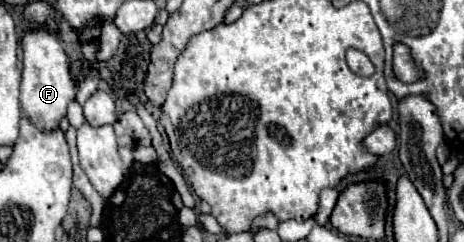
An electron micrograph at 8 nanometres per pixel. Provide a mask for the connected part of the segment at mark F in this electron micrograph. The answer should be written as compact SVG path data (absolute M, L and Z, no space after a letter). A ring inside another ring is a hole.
M27 31L23 35L23 79L21 79L21 111L23 115L41 131L55 131L59 129L61 119L67 115L67 107L71 101L75 101L79 83L75 81L71 69L69 69L69 57L65 49L61 47L57 35L49 31Z

